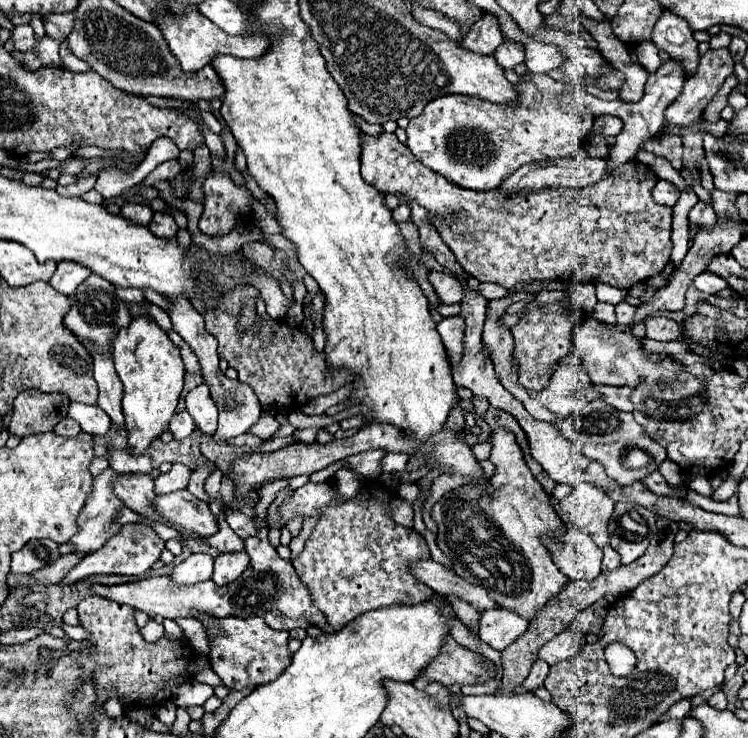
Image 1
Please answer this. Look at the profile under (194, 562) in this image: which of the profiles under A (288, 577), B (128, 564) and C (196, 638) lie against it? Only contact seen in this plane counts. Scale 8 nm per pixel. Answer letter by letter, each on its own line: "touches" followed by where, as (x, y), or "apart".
A: touches (187, 584)
B: apart
C: apart

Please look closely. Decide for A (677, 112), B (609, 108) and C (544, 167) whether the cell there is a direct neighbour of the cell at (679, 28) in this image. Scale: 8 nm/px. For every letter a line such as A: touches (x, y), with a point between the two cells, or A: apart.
A: touches (696, 67)
B: touches (681, 64)
C: apart

